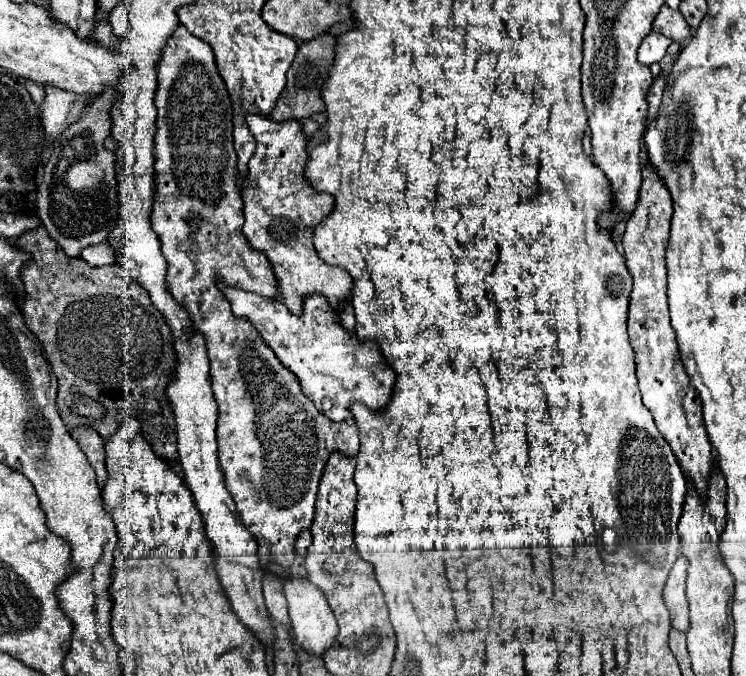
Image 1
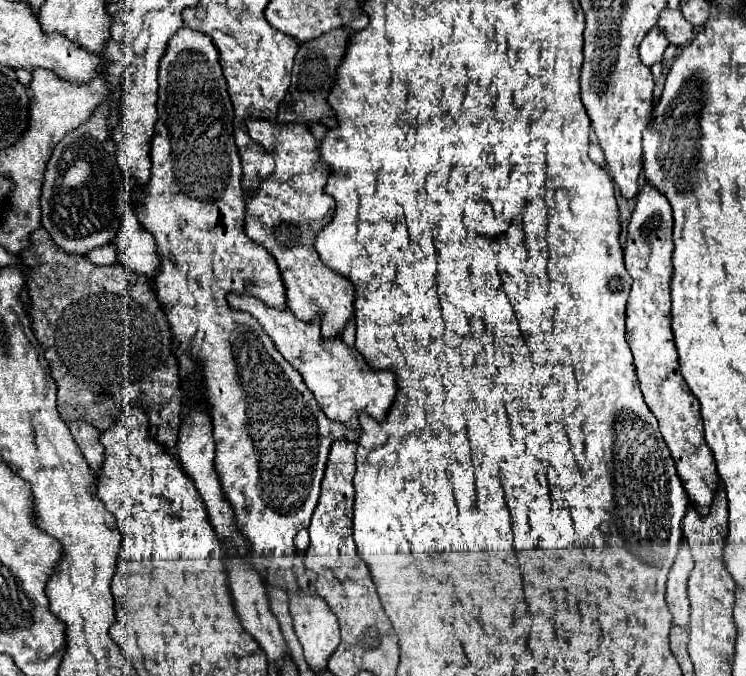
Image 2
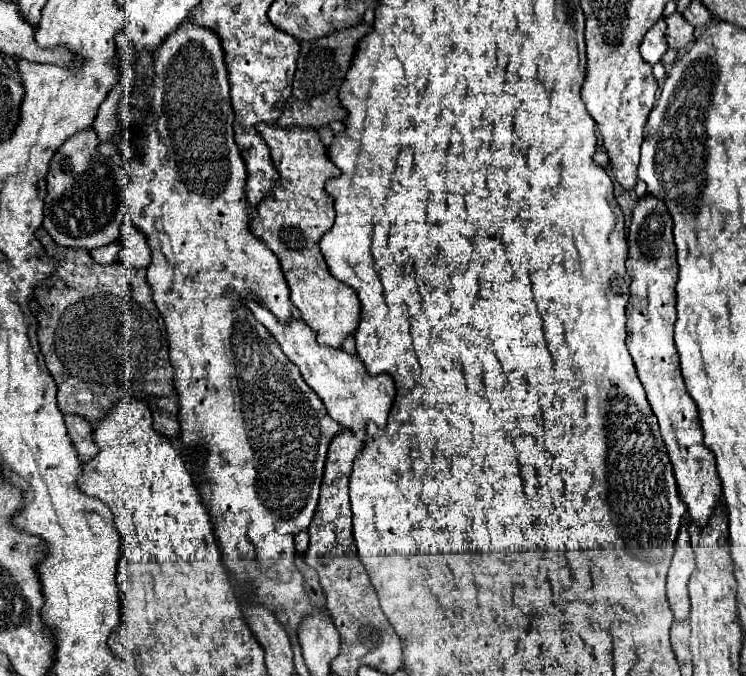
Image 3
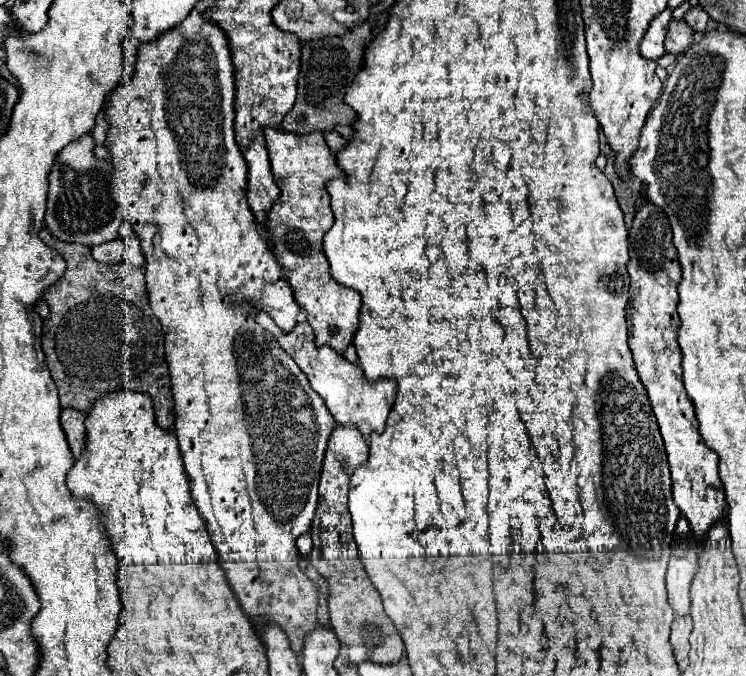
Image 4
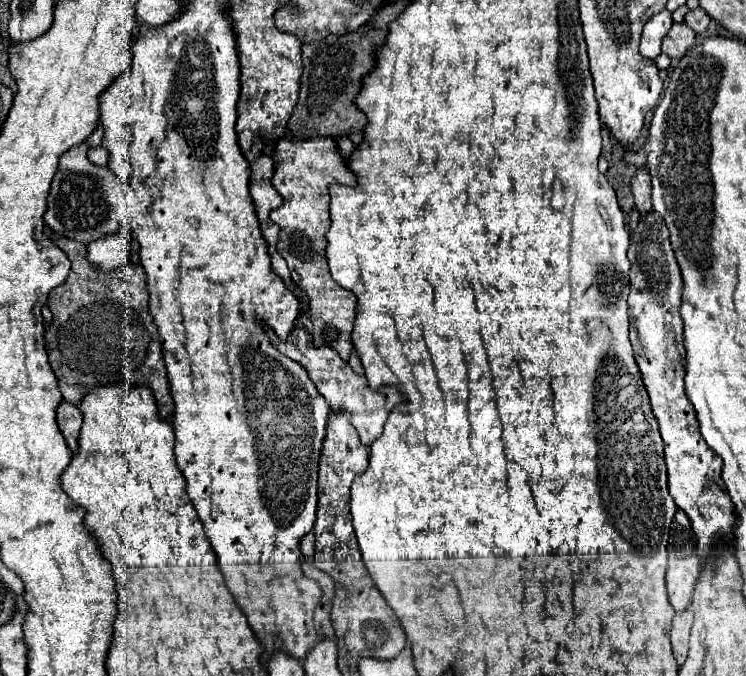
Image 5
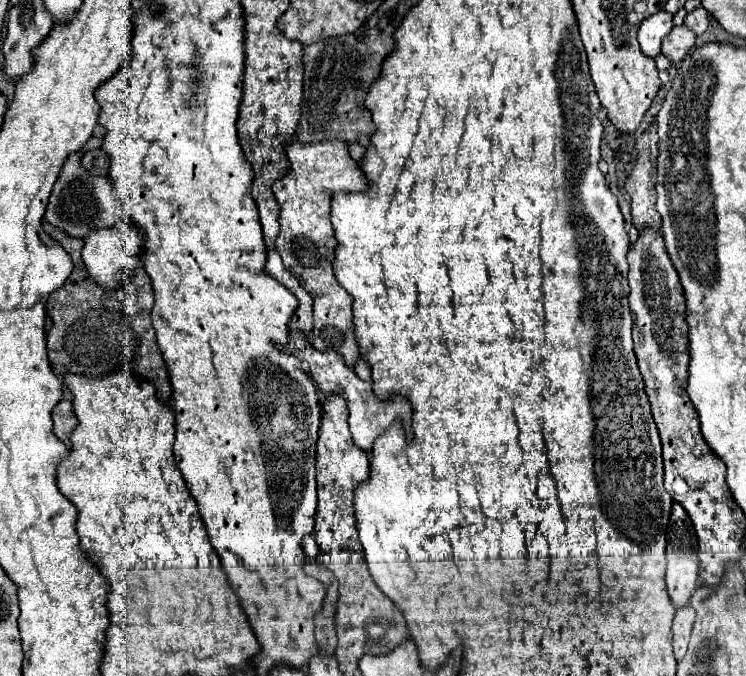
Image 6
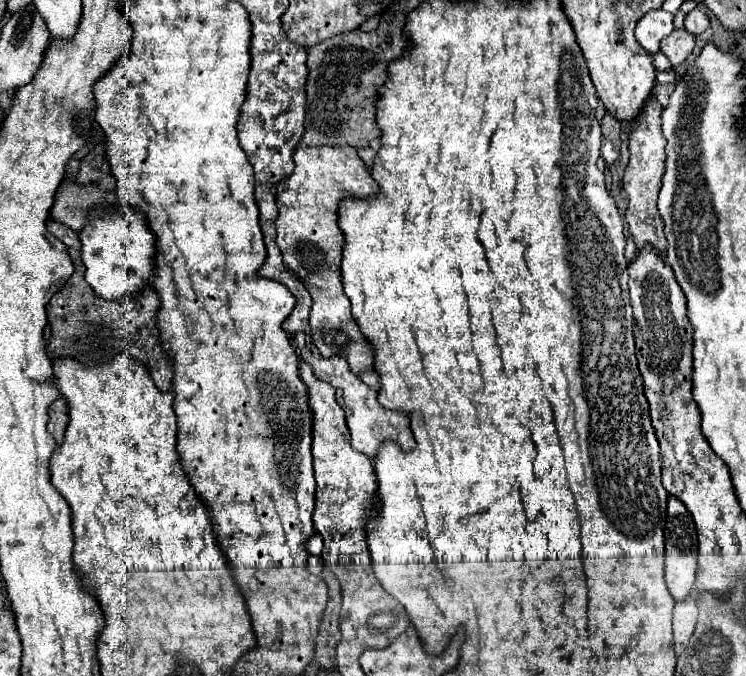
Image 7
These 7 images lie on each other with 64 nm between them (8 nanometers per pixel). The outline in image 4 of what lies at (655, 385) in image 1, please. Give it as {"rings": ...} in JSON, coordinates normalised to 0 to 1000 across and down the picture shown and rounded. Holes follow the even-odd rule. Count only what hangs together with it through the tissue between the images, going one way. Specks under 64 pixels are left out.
{"rings":[[[866,299],[853,311],[850,331],[845,337],[845,385],[839,396],[845,405],[845,450],[839,459],[845,485],[842,512],[890,648],[901,698],[903,743],[922,766],[933,796],[944,796],[952,778],[973,763],[973,740],[962,707],[962,672],[946,663],[936,639],[928,592],[922,592],[914,568],[914,524],[906,506],[912,479],[906,453],[914,405],[906,367],[901,361],[895,320],[890,320],[890,311],[874,299]]]}

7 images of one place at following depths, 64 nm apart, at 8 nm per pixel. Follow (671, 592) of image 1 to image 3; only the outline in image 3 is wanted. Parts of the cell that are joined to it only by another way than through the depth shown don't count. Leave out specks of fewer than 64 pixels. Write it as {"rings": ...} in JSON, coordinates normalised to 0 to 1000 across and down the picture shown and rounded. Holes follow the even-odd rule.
{"rings":[[[914,775],[912,790],[906,796],[903,828],[895,843],[895,893],[898,893],[906,917],[922,917],[922,908],[925,908],[922,858],[925,858],[930,840],[933,840],[933,831],[930,831],[930,817],[925,808],[922,775]]]}

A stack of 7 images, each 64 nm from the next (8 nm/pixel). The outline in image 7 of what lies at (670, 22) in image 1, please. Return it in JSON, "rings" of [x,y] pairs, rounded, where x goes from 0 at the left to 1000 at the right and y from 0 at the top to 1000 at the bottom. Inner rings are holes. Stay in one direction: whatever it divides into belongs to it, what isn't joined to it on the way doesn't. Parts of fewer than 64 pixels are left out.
{"rings":[[[917,41],[903,44],[898,53],[893,53],[885,71],[885,77],[901,92],[901,98],[914,95],[928,80],[928,74],[930,74],[930,53]]]}

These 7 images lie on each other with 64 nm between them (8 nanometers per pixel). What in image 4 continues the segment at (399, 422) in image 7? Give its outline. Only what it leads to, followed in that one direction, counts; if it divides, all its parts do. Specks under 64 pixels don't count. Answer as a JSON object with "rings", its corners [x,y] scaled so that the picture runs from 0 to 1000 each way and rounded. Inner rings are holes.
{"rings":[[[346,459],[343,476],[359,488],[381,515],[383,524],[391,527],[391,533],[402,541],[402,547],[410,553],[416,571],[432,586],[437,601],[448,615],[453,615],[456,627],[475,627],[488,648],[496,645],[496,639],[515,639],[520,609],[525,607],[528,589],[531,589],[531,565],[523,559],[509,559],[501,565],[493,565],[485,544],[480,538],[466,536],[458,524],[448,521],[440,512],[424,512],[421,509],[421,491],[413,476],[399,476],[389,491],[378,491],[367,473]]]}

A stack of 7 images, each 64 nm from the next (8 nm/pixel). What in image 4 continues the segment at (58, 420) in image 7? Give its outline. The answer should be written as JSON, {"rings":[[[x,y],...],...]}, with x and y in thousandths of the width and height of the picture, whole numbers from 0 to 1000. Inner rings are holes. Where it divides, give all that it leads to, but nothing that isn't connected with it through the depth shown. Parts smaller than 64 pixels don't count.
{"rings":[[[83,607],[83,633],[88,639],[88,648],[91,648],[91,657],[97,663],[97,672],[99,678],[105,680],[115,663],[115,633],[113,633],[113,621],[115,621],[115,612],[105,609],[105,607]]]}

